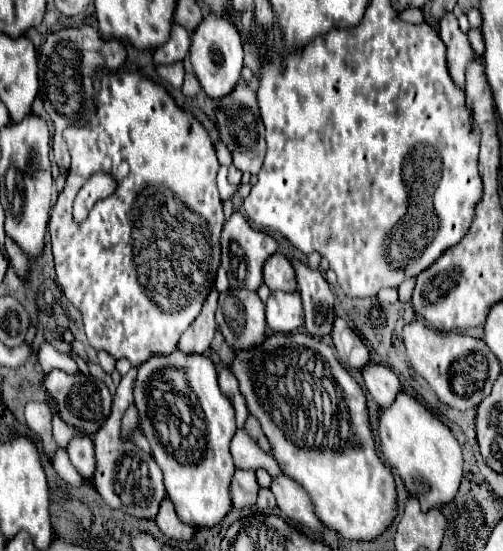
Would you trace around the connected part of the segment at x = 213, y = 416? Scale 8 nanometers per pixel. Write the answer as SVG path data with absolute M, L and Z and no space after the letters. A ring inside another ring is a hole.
M175 350L169 356L151 356L147 362L139 366L135 382L135 406L139 410L141 430L151 444L153 458L163 470L167 496L173 502L179 520L195 528L199 526L211 528L219 524L231 510L229 486L235 472L235 464L229 452L229 442L237 426L233 406L217 386L217 370L213 362L207 356L183 354L179 350Z

